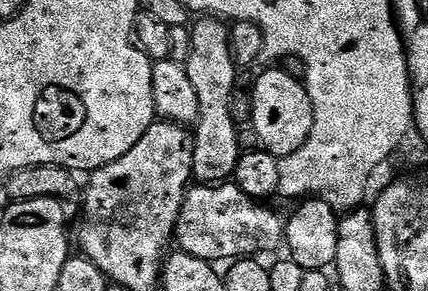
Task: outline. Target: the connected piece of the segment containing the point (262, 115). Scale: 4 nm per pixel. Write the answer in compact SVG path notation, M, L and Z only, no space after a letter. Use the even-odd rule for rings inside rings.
M266 71L253 80L252 98L252 128L262 142L259 144L268 153L279 157L291 155L300 149L300 145L304 145L304 141L308 141L308 133L312 133L314 110L301 78L293 79L286 71Z

